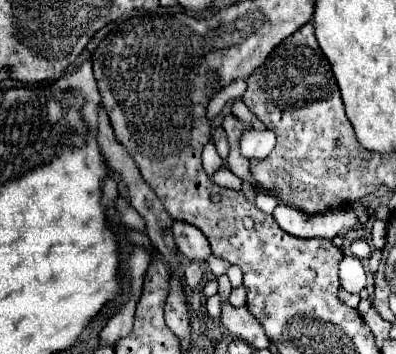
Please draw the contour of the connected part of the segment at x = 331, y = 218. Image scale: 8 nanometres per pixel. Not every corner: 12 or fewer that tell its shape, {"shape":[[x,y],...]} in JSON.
{"shape":[[288,205],[272,215],[294,237],[332,241],[358,223],[352,209],[308,215]]}

